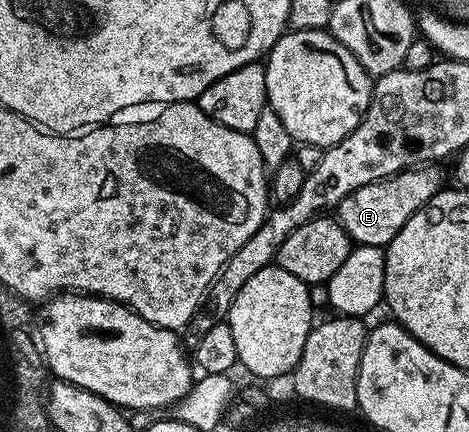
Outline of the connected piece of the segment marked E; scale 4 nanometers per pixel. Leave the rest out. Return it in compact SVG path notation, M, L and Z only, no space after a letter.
M443 166L412 167L370 185L362 185L362 189L354 189L354 193L335 207L335 218L340 220L353 244L387 248L398 229L402 229L402 225L406 225L406 221L410 221L410 217L414 217L414 213L418 213L418 209L422 209L422 205L426 205L445 186L444 171L440 167Z

